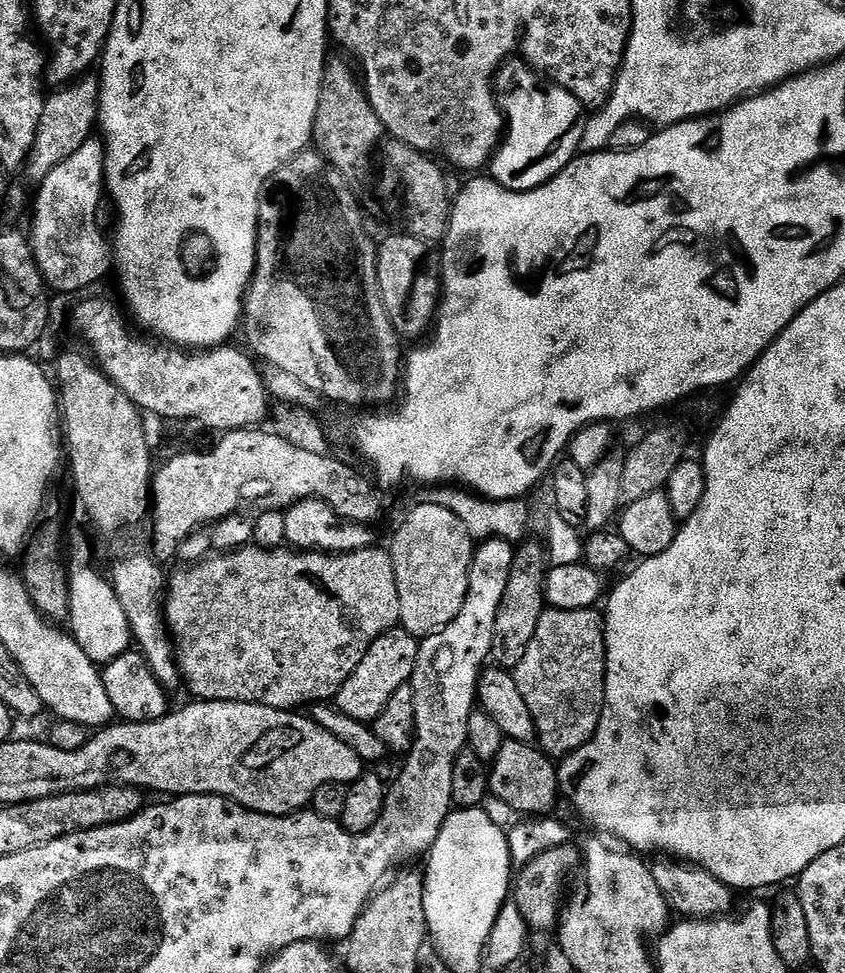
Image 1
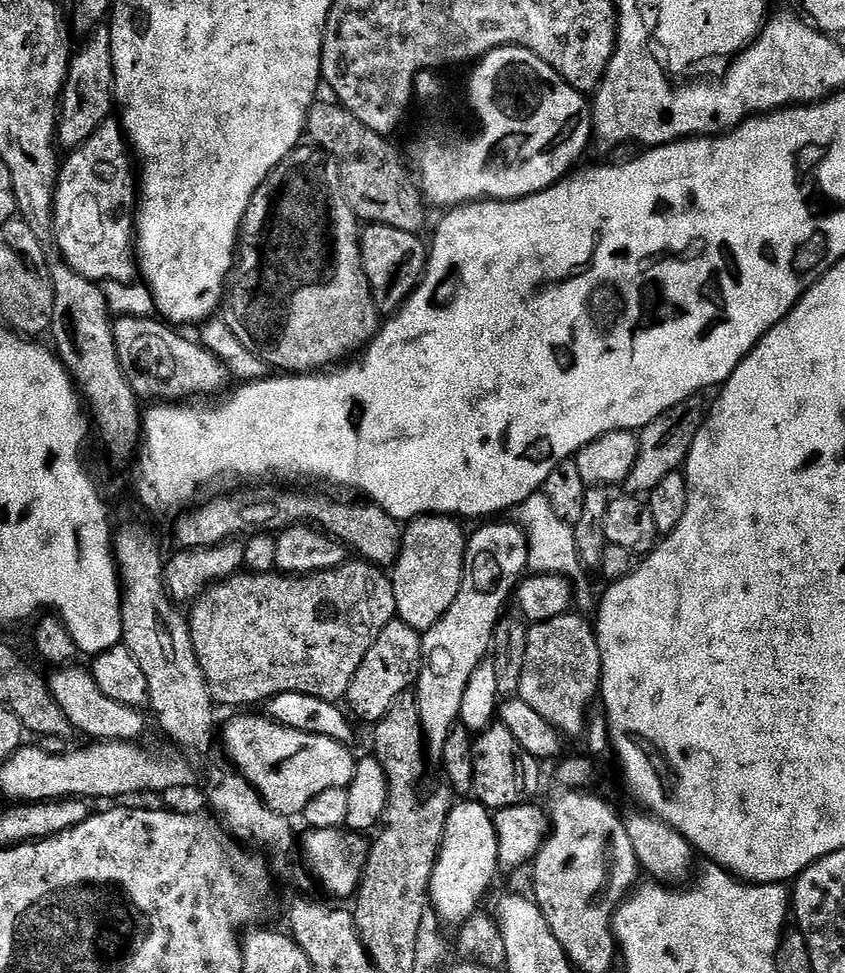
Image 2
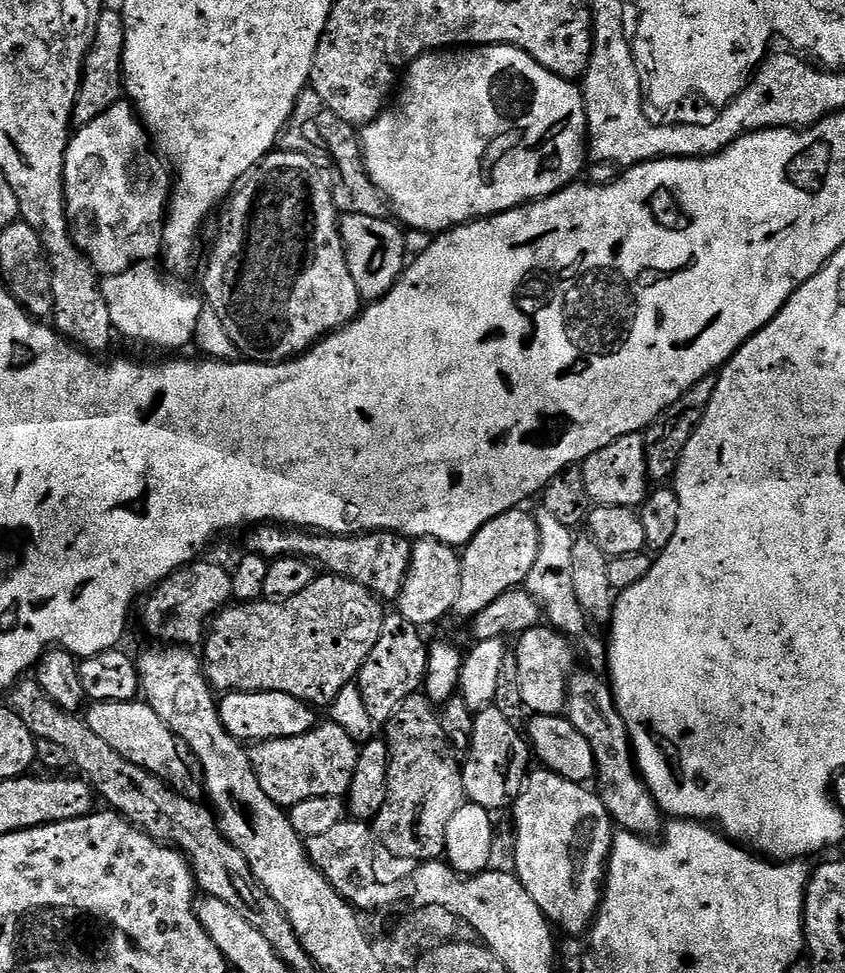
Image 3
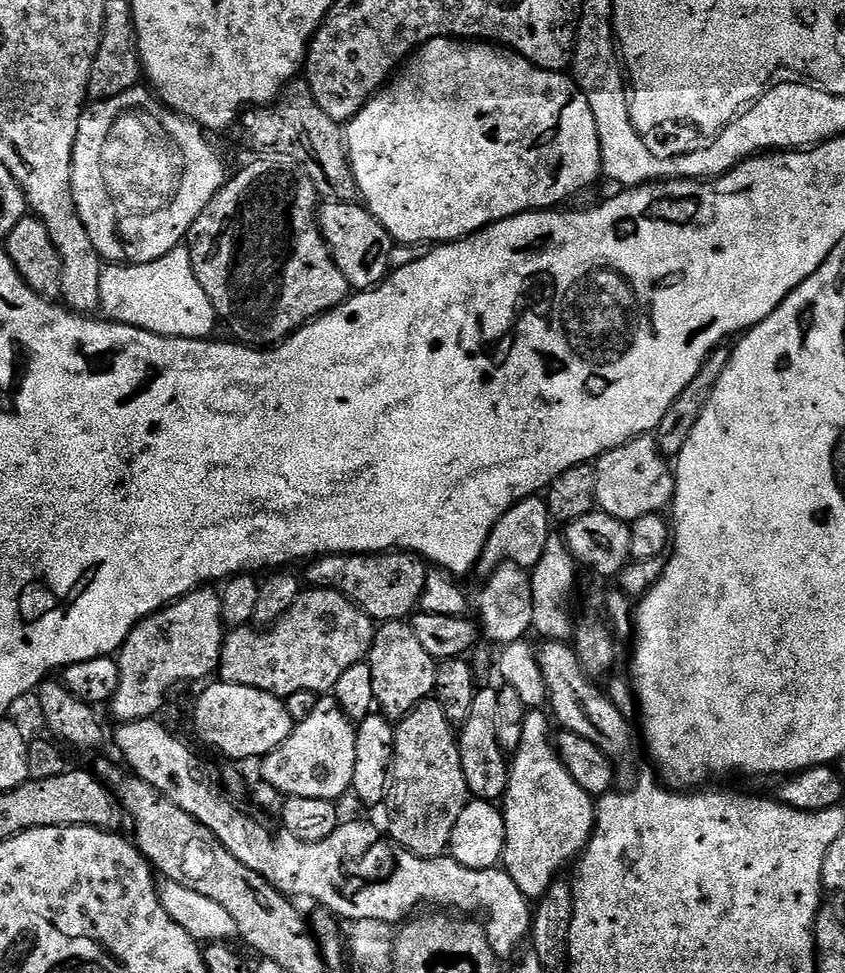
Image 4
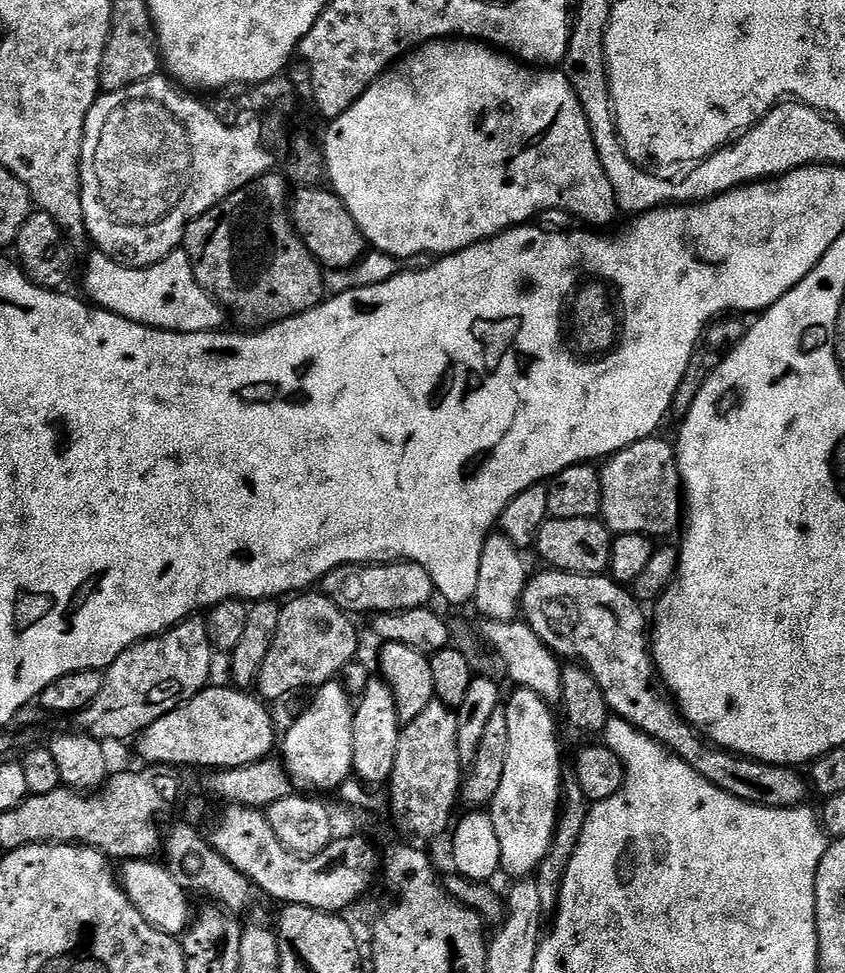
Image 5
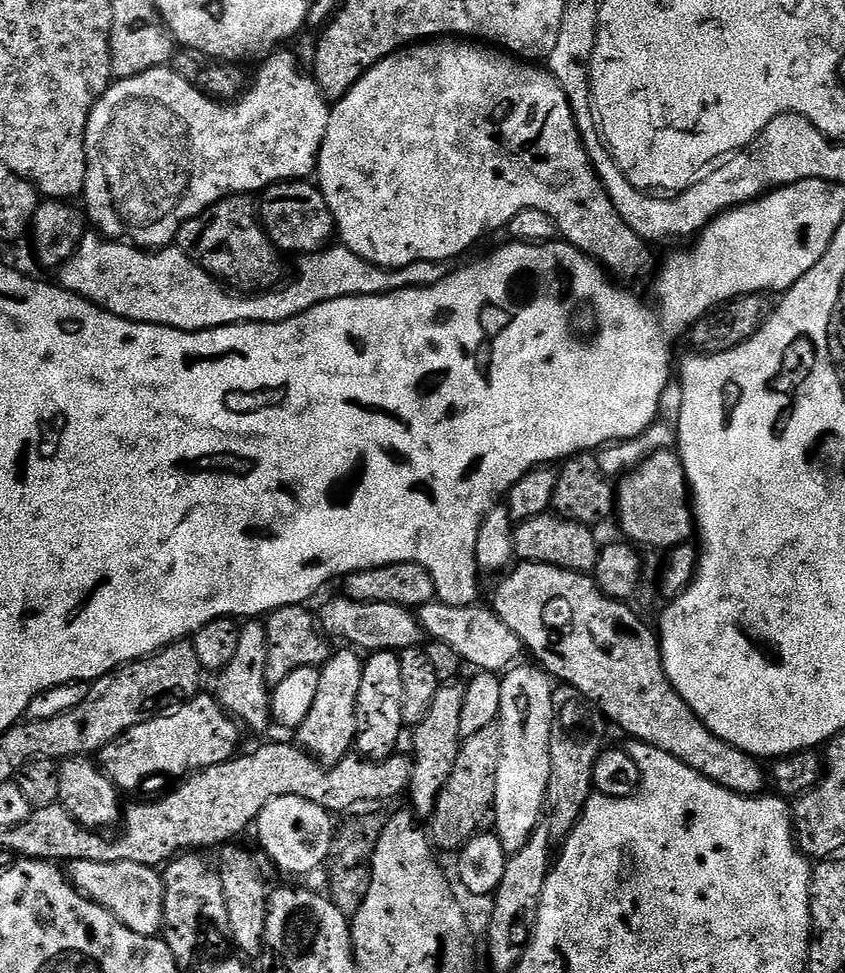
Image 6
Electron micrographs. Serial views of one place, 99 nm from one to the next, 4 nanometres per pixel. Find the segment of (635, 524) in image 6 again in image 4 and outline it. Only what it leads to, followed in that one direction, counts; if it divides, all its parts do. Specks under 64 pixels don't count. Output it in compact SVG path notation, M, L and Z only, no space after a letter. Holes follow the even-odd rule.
M652 434L635 436L622 446L604 452L595 461L596 508L614 518L631 522L646 514L663 513L676 495L676 478L669 461L660 453Z

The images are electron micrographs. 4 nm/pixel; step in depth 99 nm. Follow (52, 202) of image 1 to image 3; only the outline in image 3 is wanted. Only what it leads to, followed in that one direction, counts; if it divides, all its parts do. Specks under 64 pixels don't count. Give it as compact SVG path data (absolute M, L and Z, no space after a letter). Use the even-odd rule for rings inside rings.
M121 102L110 106L106 114L100 114L94 118L94 122L81 125L71 133L64 155L64 201L68 224L72 227L72 237L78 250L88 256L101 277L122 274L137 264L155 261L155 256L157 259L161 255L164 222L173 187L173 173L158 155L144 121L137 116L131 103Z

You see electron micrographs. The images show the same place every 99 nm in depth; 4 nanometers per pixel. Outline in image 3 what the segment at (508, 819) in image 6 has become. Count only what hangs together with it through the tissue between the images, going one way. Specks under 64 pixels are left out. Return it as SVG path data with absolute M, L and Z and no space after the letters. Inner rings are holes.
M547 770L539 771L529 775L514 805L514 875L526 886L526 894L538 902L538 910L559 931L561 928L572 936L583 937L591 929L604 898L614 821L591 787L575 784Z

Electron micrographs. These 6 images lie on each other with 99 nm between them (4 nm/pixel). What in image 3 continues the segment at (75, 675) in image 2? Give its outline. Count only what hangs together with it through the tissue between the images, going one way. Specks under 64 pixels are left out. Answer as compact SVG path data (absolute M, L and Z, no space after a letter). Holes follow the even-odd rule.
M139 699L127 700L124 704L92 702L87 705L86 719L90 730L94 730L98 738L103 738L112 749L118 750L122 758L134 762L134 766L142 766L142 770L154 774L168 787L186 796L196 798L201 795L202 784L194 775L194 761L188 749L181 745L170 726L166 726L166 722L162 722L162 718L154 714L147 702Z

